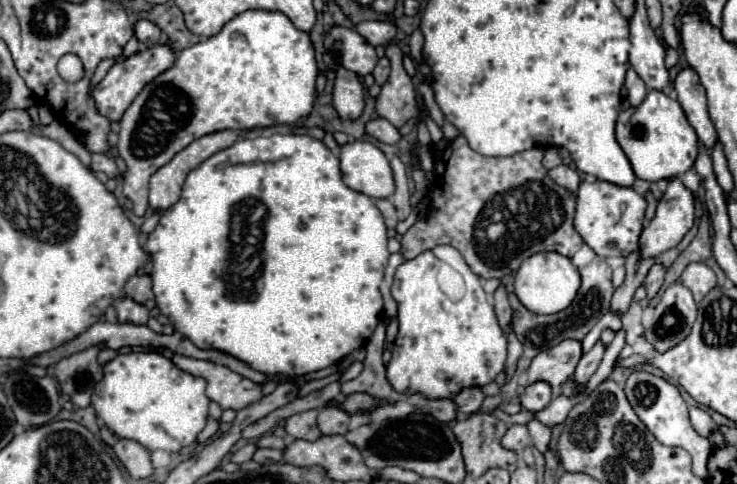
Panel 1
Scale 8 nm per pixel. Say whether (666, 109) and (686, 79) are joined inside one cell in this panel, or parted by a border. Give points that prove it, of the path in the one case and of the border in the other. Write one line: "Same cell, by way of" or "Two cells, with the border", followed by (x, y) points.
Two cells, with the border (674, 97), (685, 111), (685, 116), (689, 124), (695, 129), (700, 143)

